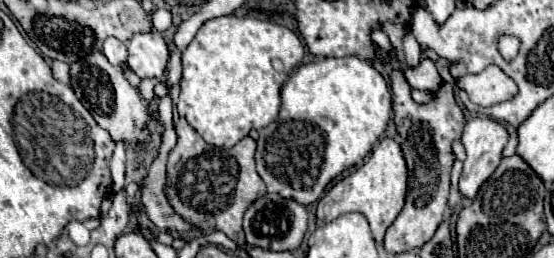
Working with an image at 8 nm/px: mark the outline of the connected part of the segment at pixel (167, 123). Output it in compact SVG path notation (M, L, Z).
M169 95L163 97L163 99L159 101L159 115L161 115L161 121L163 121L163 127L165 127L165 129L163 129L163 135L161 135L161 147L159 147L159 153L157 153L155 161L151 163L147 175L145 175L143 181L141 181L141 189L139 189L139 193L141 193L139 205L143 207L143 211L145 211L145 215L149 217L149 221L151 221L159 231L185 233L185 231L191 231L191 229L195 229L195 227L193 227L191 223L183 221L183 217L179 217L179 215L175 213L175 209L171 209L171 203L167 201L167 193L165 193L165 181L167 181L167 175L165 175L165 163L167 163L169 151L175 147L175 141L177 141L175 129L173 129L173 121L171 121L171 97L169 97Z

